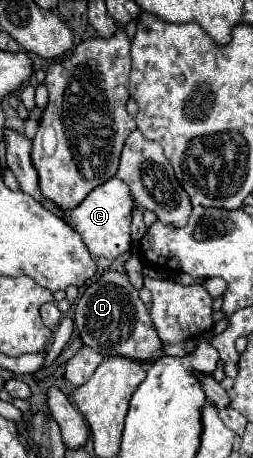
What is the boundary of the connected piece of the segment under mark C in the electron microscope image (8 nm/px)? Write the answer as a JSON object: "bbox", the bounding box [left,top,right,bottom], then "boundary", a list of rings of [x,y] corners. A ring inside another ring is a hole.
{"bbox":[69,177,135,259],"boundary":[[[117,177],[95,187],[75,209],[69,211],[69,217],[75,225],[75,231],[83,237],[89,253],[95,257],[117,259],[119,255],[129,251],[131,245],[131,211],[135,209],[135,201],[129,193],[129,187]]]}

